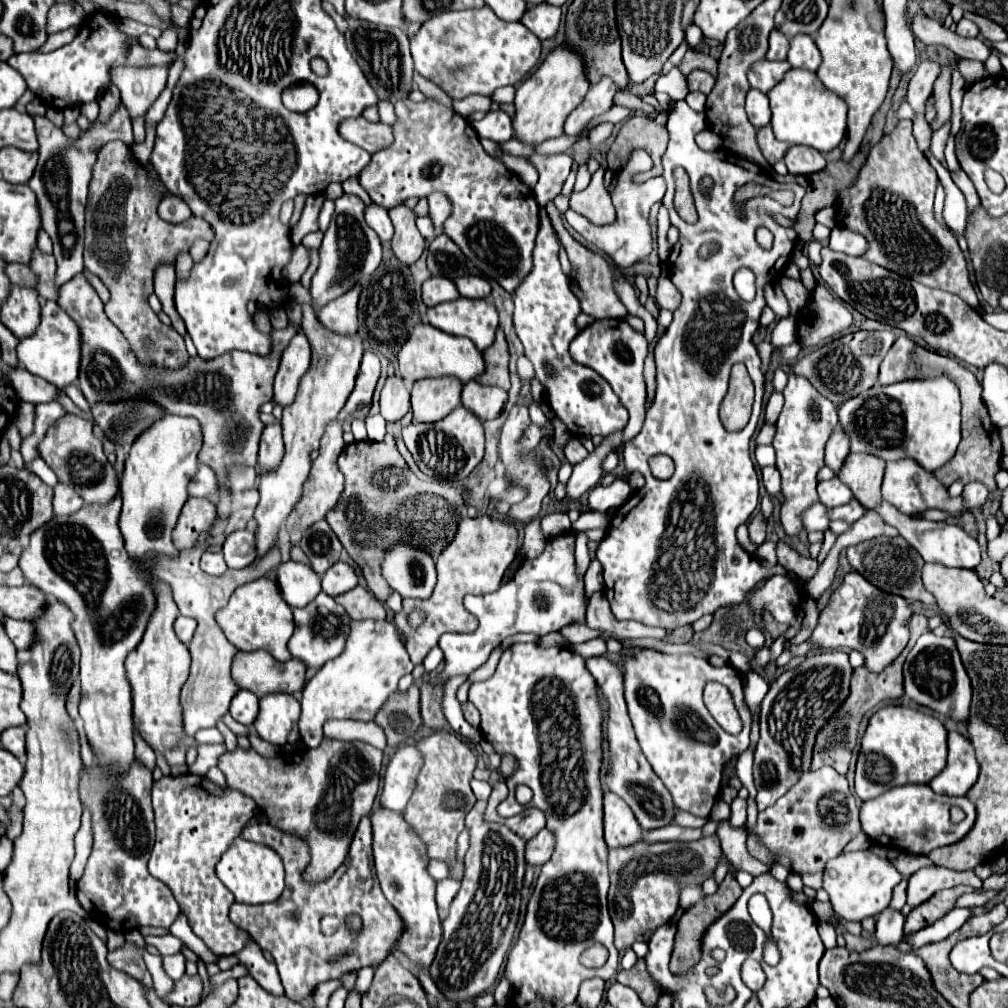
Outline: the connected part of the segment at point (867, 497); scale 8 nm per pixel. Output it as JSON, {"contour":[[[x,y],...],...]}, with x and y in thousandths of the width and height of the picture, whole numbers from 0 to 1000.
{"contour":[[[844,449],[832,469],[832,475],[844,485],[846,493],[860,506],[868,505],[874,498],[874,481],[878,459],[872,453]]]}

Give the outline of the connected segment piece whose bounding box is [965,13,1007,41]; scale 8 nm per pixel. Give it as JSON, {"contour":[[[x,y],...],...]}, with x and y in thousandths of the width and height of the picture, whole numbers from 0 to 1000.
{"contour":[[[957,13],[957,17],[959,17],[959,19],[963,19],[963,21],[971,27],[973,35],[975,35],[979,41],[995,41],[995,39],[999,39],[997,31],[995,31],[991,25],[983,23],[981,19],[971,17],[971,15],[967,15],[967,13]]]}

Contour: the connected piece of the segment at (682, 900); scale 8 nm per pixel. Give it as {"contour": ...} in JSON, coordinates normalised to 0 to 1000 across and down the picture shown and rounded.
{"contour":[[[682,880],[678,882],[678,886],[674,888],[674,898],[678,902],[689,898],[689,894],[695,894],[697,892],[697,886],[695,886],[695,880]]]}

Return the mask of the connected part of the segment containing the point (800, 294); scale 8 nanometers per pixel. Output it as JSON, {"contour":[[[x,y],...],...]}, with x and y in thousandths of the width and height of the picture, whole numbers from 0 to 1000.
{"contour":[[[781,275],[775,277],[775,287],[783,299],[783,309],[785,309],[785,314],[791,314],[791,311],[795,309],[795,305],[801,303],[803,299],[803,289],[791,281],[791,279],[785,279]]]}

